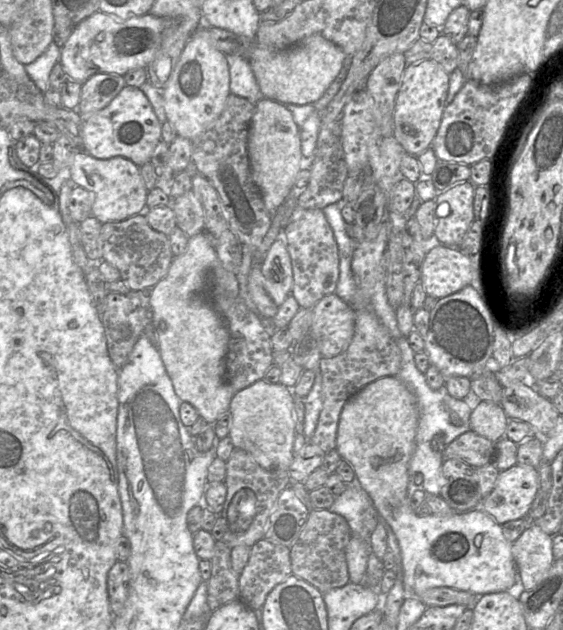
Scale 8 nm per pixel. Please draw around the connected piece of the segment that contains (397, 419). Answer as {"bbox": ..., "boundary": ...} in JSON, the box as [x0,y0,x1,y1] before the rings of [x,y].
{"bbox":[336,377,518,597],"boundary":[[[397,377],[379,378],[351,396],[344,404],[337,429],[336,450],[351,464],[356,480],[368,493],[382,521],[393,530],[401,552],[406,596],[420,595],[435,587],[449,587],[477,597],[508,591],[518,580],[512,554],[512,543],[503,535],[502,527],[481,508],[455,512],[451,516],[418,516],[408,504],[408,464],[415,448],[419,410],[415,395]]]}

